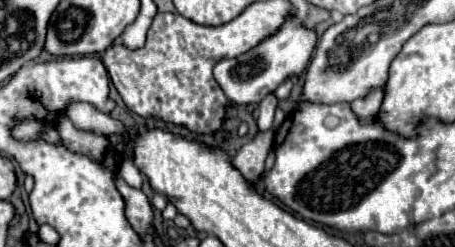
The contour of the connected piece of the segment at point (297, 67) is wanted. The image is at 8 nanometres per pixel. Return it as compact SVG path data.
M289 17L275 35L253 47L249 53L243 53L241 57L235 59L221 59L213 69L213 77L231 103L235 105L259 103L265 95L273 93L289 75L301 75L305 71L313 55L315 43L317 43L315 31L297 25L295 17Z

